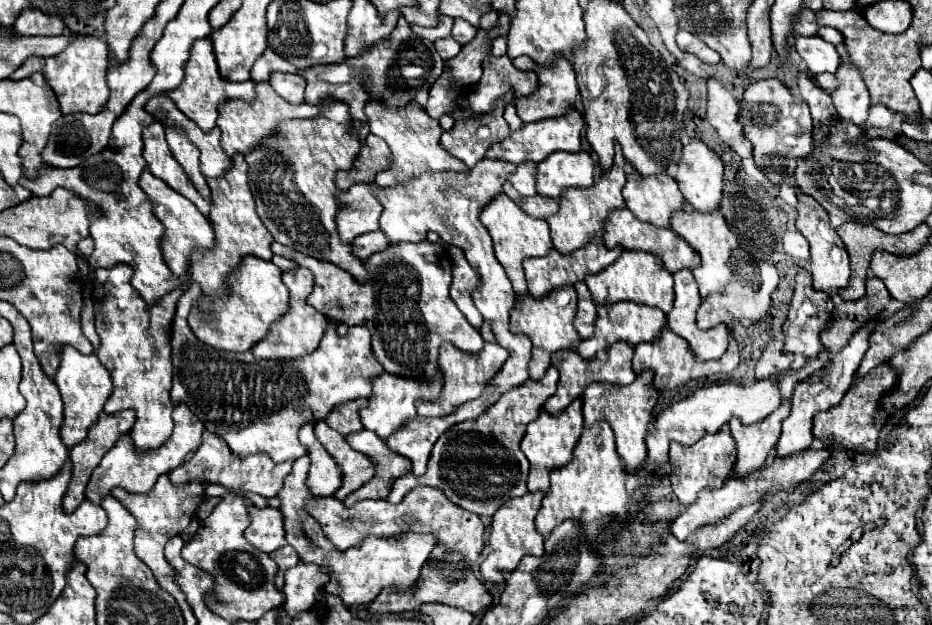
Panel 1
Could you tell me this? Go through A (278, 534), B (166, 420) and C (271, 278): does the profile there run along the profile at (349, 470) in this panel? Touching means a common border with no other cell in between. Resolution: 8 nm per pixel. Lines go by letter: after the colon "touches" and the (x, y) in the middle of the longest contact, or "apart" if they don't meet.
A: apart
B: apart
C: apart

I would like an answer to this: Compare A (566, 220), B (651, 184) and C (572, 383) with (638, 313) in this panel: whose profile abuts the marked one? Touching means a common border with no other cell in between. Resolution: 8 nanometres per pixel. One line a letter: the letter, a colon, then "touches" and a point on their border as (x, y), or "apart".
A: apart
B: apart
C: touches (603, 350)

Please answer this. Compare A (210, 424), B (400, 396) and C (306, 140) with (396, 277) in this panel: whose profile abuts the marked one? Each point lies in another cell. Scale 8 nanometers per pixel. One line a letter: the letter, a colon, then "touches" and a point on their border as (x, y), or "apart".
A: touches (370, 344)
B: touches (410, 377)
C: touches (328, 262)

